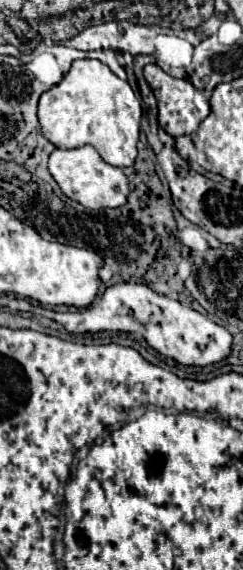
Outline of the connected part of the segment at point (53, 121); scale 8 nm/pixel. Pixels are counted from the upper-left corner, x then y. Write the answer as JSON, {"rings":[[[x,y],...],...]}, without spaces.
{"rings":[[[97,60],[73,62],[69,74],[39,98],[39,124],[47,140],[57,148],[79,148],[89,144],[105,162],[117,168],[135,164],[141,114],[141,102],[131,86]]]}

